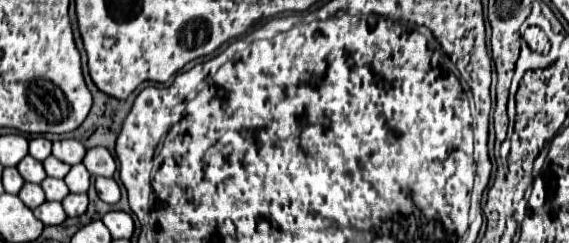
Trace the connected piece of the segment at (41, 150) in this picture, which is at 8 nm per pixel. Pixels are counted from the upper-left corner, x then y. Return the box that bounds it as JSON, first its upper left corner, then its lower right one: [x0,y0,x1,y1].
[30,137,52,161]

